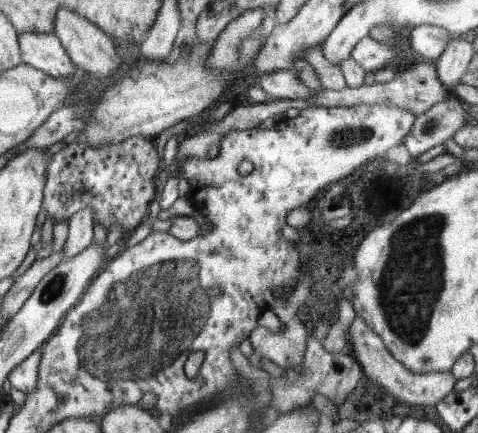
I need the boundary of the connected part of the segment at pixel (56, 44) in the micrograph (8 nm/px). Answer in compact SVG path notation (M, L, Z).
M24 33L20 38L26 64L52 77L68 79L77 73L62 40L52 33Z

